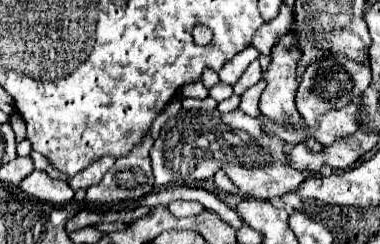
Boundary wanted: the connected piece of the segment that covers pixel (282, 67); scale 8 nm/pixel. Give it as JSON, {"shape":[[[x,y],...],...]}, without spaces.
{"shape":[[[288,30],[286,36],[282,36],[278,40],[278,44],[272,48],[272,66],[268,68],[268,72],[264,74],[268,86],[266,90],[262,92],[260,96],[260,114],[270,118],[272,122],[276,124],[282,124],[286,128],[292,128],[292,130],[304,130],[304,140],[302,144],[306,144],[306,148],[310,148],[312,152],[322,152],[322,144],[318,144],[318,140],[314,140],[308,132],[308,128],[302,128],[302,116],[300,112],[296,110],[296,104],[294,104],[294,96],[296,96],[296,88],[298,88],[298,78],[302,76],[302,72],[298,72],[296,68],[296,62],[300,58],[300,50],[294,46],[294,38],[292,38],[292,30]]]}

